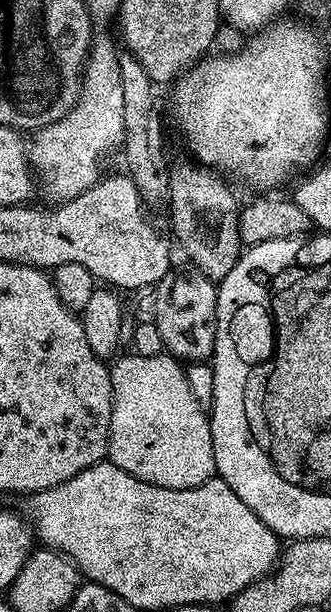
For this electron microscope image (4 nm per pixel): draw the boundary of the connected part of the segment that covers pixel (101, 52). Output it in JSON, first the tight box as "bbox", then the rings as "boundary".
{"bbox":[28,29,126,204],"boundary":[[[102,29],[95,30],[94,38],[90,45],[90,54],[86,61],[82,77],[82,90],[78,93],[78,102],[72,110],[56,122],[46,127],[37,128],[33,132],[34,143],[29,144],[28,154],[33,170],[36,172],[37,182],[46,190],[46,195],[51,199],[51,204],[67,203],[72,197],[88,190],[93,183],[103,178],[107,170],[106,162],[113,155],[119,154],[122,142],[126,140],[124,133],[124,88],[120,86],[120,61],[119,48],[114,48],[114,39]]]}

